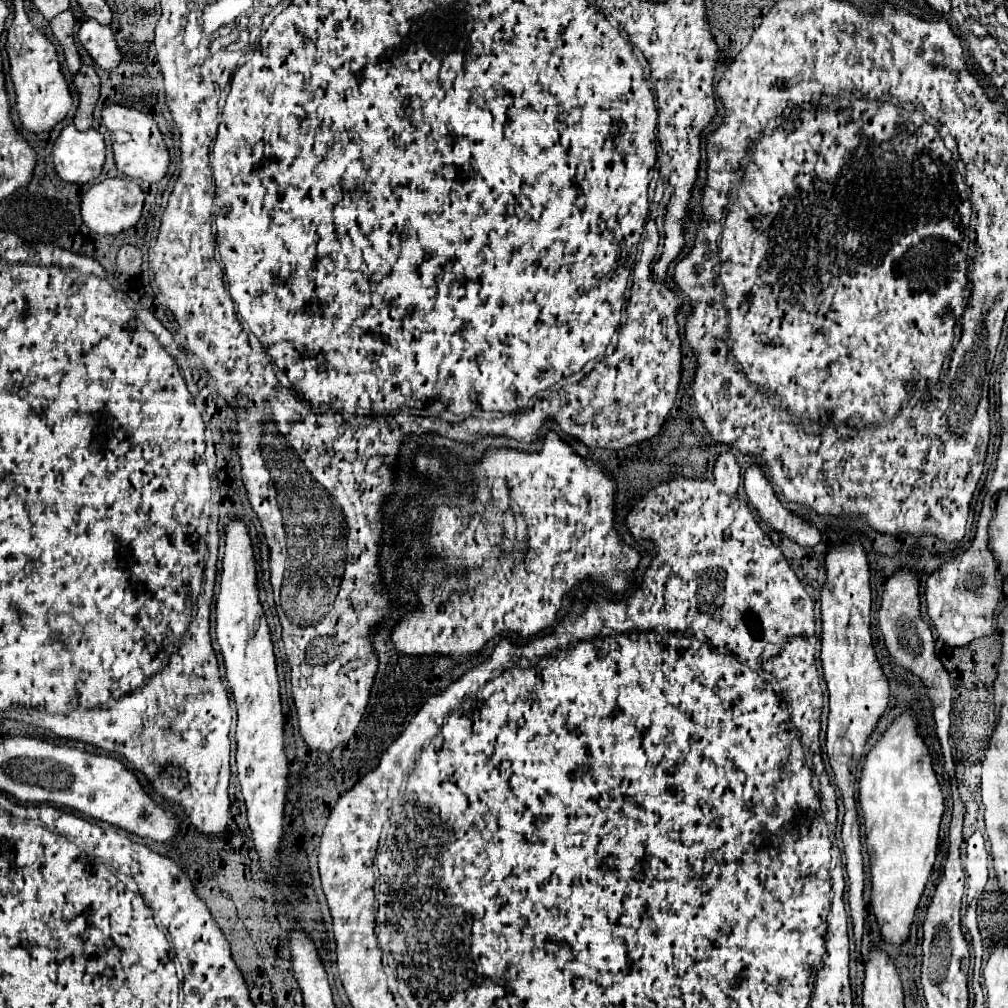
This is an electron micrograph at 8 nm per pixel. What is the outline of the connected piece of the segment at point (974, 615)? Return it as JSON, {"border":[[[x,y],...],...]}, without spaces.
{"border":[[[977,529],[971,547],[961,555],[959,561],[949,561],[931,573],[925,585],[927,613],[933,621],[935,631],[947,647],[969,645],[979,637],[993,635],[995,607],[999,603],[999,585],[995,579],[997,563],[987,547],[987,529]]]}

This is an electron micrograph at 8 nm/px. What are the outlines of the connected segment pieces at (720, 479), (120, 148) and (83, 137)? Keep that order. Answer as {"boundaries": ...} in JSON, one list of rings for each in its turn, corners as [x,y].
{"boundaries":[[[[729,449],[717,457],[713,475],[715,475],[715,483],[721,493],[725,493],[729,497],[733,497],[737,493],[739,483],[741,483],[741,469],[739,469],[735,455]]],[[[107,105],[103,111],[103,123],[113,133],[113,153],[115,153],[115,165],[119,173],[145,183],[157,183],[167,175],[169,151],[151,115],[121,105]]],[[[71,123],[55,141],[53,159],[63,181],[85,185],[101,175],[105,163],[105,139],[97,129],[77,131]]]]}

